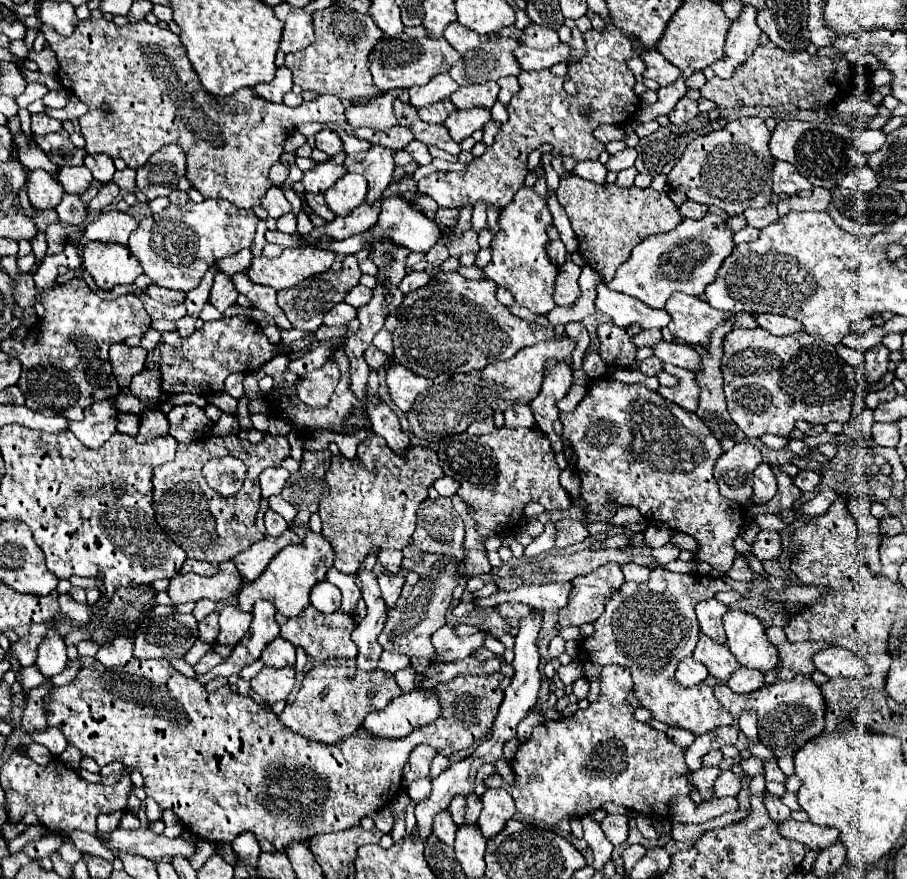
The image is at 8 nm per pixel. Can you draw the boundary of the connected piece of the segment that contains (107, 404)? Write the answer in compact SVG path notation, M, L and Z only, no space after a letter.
M99 401L85 409L83 421L69 423L69 429L83 445L87 445L89 449L97 449L115 435L115 423L117 413L111 407L111 401Z

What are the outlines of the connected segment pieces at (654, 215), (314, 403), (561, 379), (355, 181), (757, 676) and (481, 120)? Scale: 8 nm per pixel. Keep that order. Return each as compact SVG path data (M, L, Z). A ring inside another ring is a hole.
M573 171L563 173L557 187L557 197L567 211L571 227L579 239L579 255L591 269L603 275L605 283L615 277L617 267L629 259L631 249L647 235L667 233L683 221L679 209L665 191L657 193L651 187L641 189L635 185L617 187L615 183L599 185L575 175Z
M329 359L321 369L301 375L297 381L299 399L309 407L325 407L333 395L339 375L341 371L333 359Z
M553 363L549 367L549 373L543 381L539 395L529 403L539 429L547 435L555 453L563 451L562 436L557 435L553 429L553 423L557 421L557 415L559 415L557 403L565 397L569 387L571 387L571 367Z
M347 173L325 193L325 201L335 215L347 215L365 201L365 193L365 177L357 173Z
M739 667L727 681L727 685L735 691L735 693L751 693L757 691L759 687L765 685L763 673L757 669L747 669L747 667Z
M471 107L471 109L457 109L453 111L445 127L451 131L451 137L461 143L461 139L469 137L473 131L481 129L491 119L491 111L487 107Z

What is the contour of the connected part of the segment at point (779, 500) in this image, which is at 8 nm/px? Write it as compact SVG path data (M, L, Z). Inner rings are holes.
M773 465L773 473L777 477L777 495L769 501L769 505L775 505L775 511L783 513L783 511L793 509L793 501L801 497L801 491L795 487L793 477L783 473L779 465Z

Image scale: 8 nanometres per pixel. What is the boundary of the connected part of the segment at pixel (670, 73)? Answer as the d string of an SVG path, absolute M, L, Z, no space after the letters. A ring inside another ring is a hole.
M641 51L641 59L647 65L647 71L643 73L643 77L657 81L661 87L673 85L681 77L681 69L671 65L667 59L663 59L659 51Z

